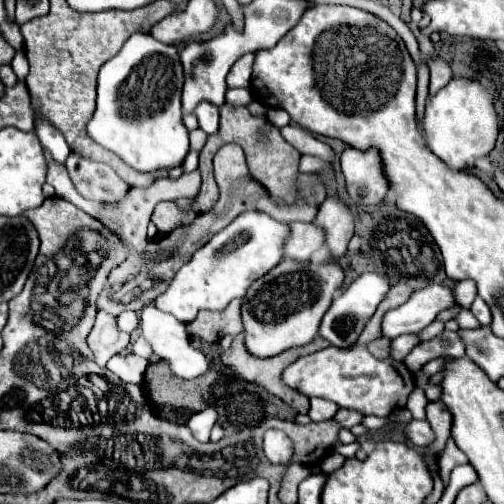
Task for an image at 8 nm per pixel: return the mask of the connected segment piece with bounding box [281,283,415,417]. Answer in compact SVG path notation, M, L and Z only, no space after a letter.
M399 283L393 285L389 289L389 293L385 295L385 299L379 303L375 315L371 317L371 321L365 325L363 333L357 339L357 345L353 349L335 349L335 347L327 347L321 349L317 353L311 353L303 359L297 359L295 363L291 363L281 379L287 387L303 393L305 397L323 397L327 401L333 401L335 405L339 405L339 409L353 409L357 413L363 415L375 415L375 417L387 417L393 409L403 409L407 403L407 395L413 391L415 381L413 381L413 373L403 367L403 363L395 361L395 359L375 359L369 351L367 351L367 343L371 339L381 337L379 333L379 321L383 317L383 313L387 309L399 307L403 305L403 301L407 301L407 297L413 291L407 289L407 285Z

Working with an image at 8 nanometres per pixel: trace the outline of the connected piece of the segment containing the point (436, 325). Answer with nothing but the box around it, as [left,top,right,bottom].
[419,321,443,343]

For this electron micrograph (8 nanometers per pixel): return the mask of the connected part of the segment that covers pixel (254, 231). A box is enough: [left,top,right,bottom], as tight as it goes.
[153,211,287,323]

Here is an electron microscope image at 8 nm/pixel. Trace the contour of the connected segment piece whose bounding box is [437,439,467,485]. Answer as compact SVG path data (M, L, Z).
M449 439L447 445L445 445L445 449L443 449L443 455L437 457L437 463L439 463L437 469L439 469L441 481L447 485L447 481L449 481L449 473L453 471L453 467L467 463L467 457L465 457L465 453L463 453L463 451Z

